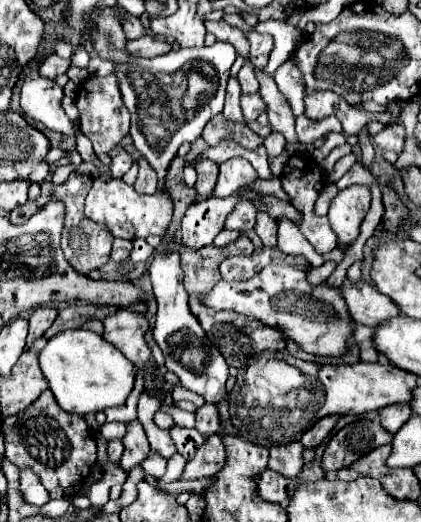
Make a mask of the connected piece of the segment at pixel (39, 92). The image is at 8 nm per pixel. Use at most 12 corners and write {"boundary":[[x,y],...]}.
{"boundary":[[26,74],[20,106],[28,118],[65,135],[77,135],[62,110],[62,88]]}

